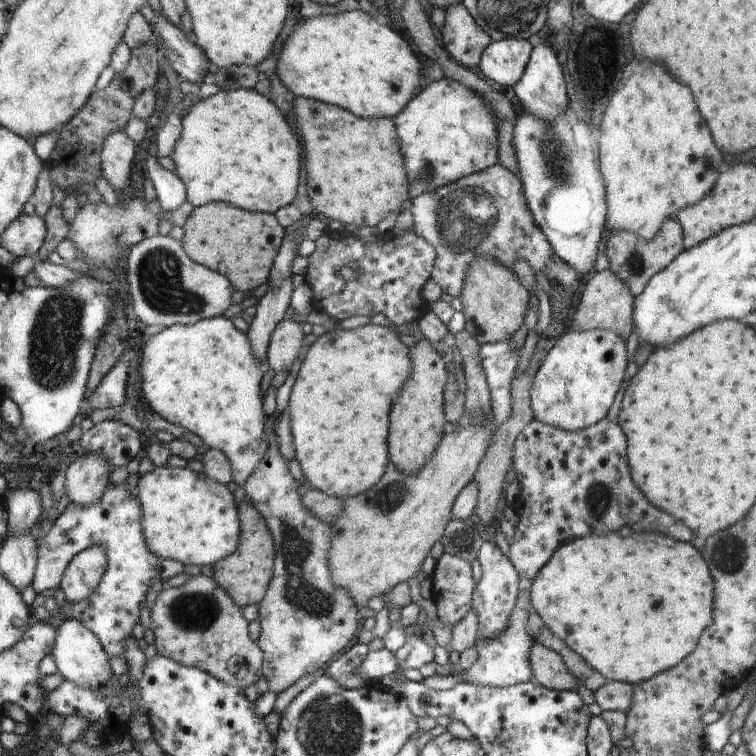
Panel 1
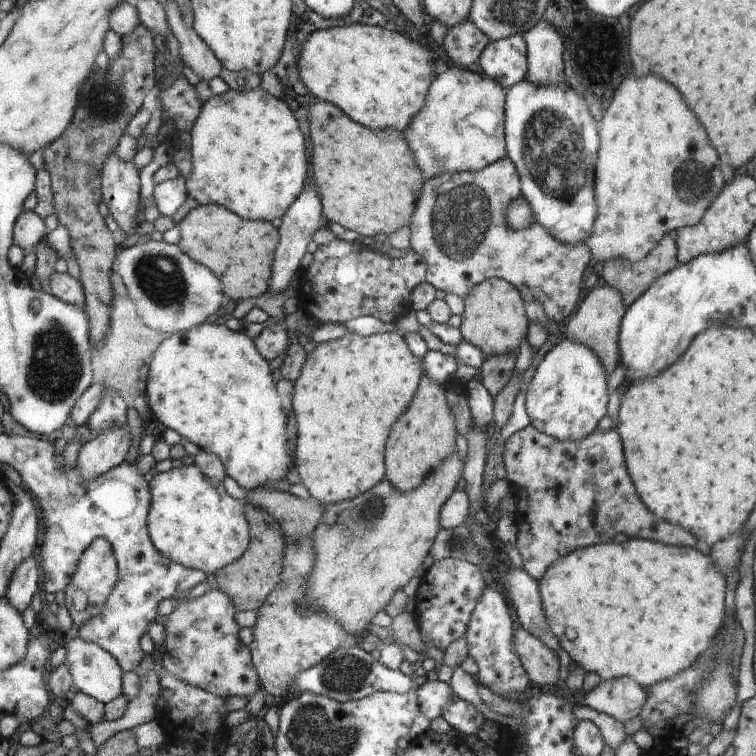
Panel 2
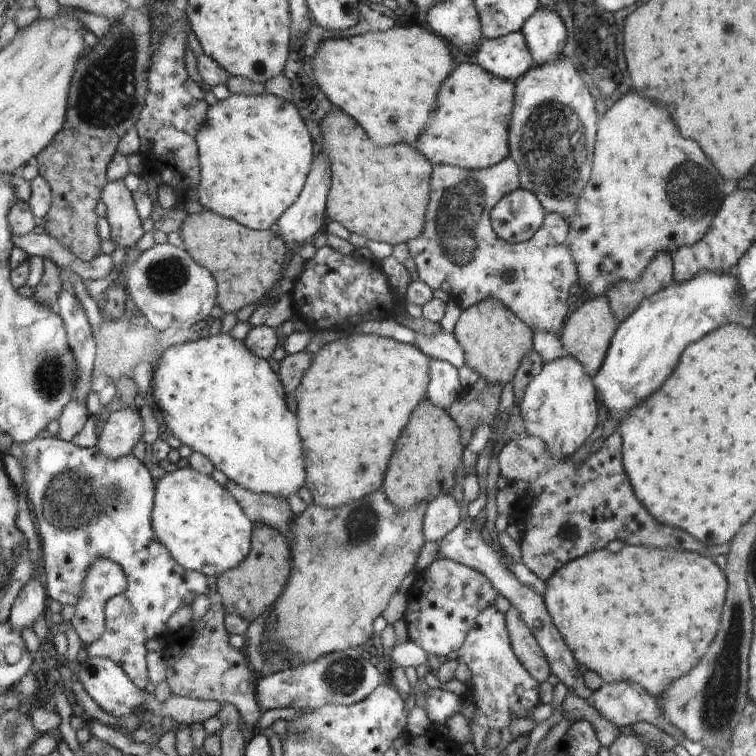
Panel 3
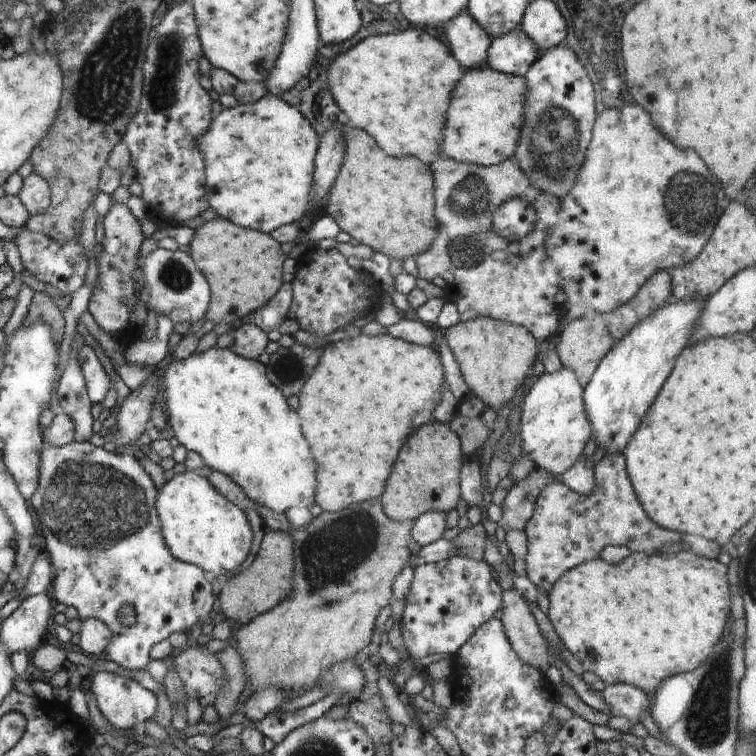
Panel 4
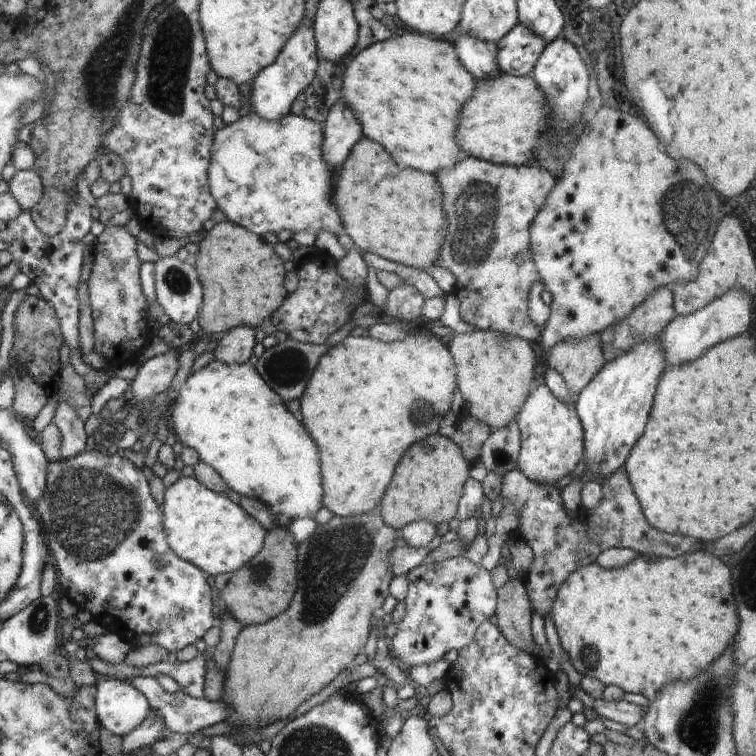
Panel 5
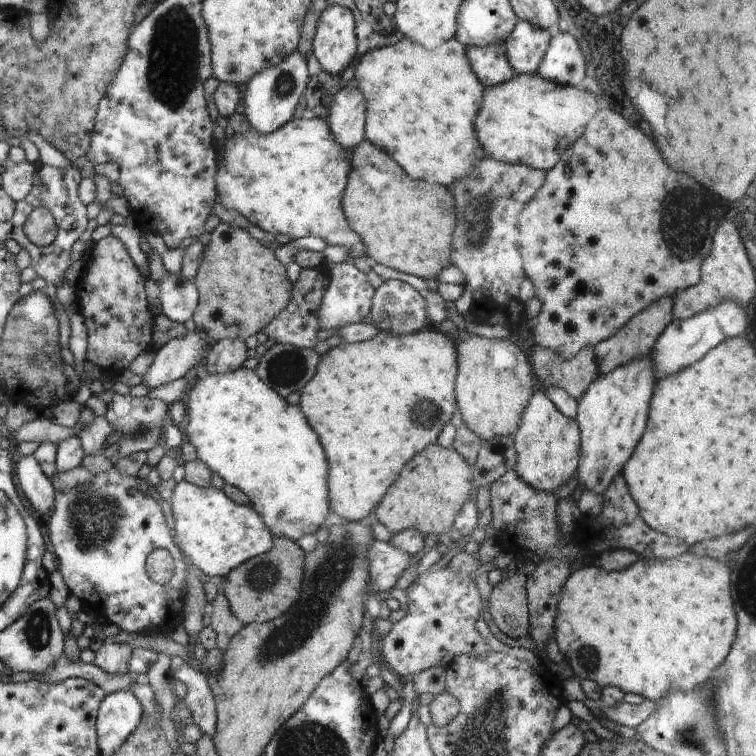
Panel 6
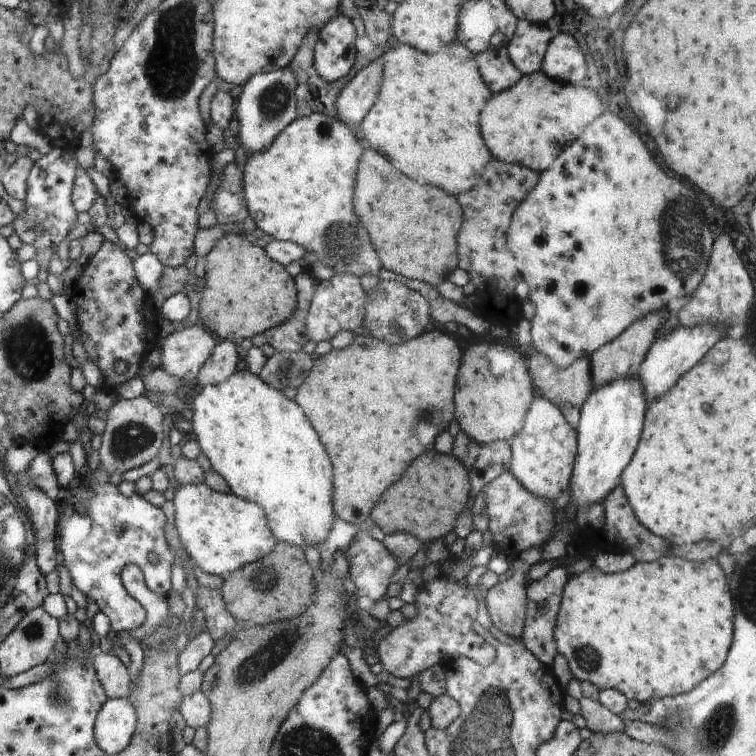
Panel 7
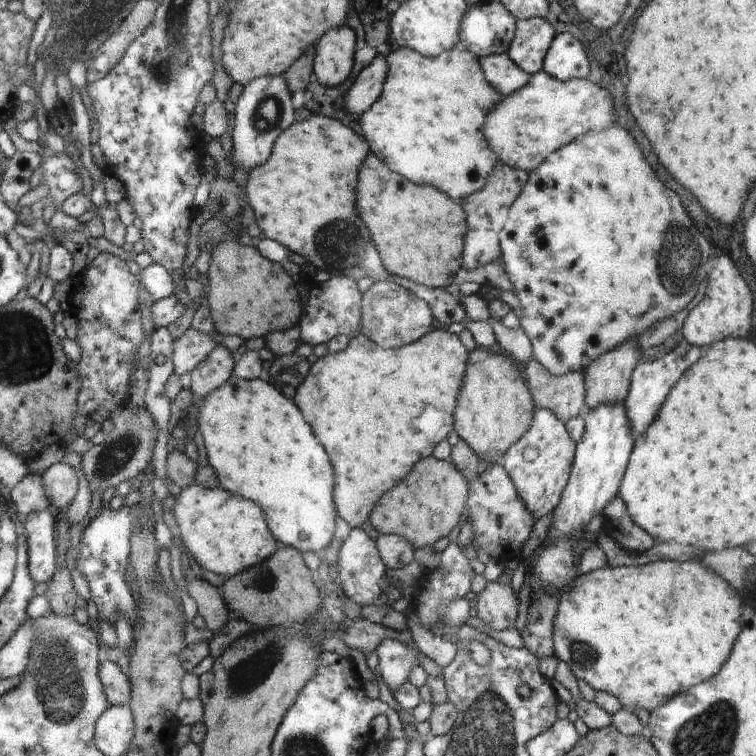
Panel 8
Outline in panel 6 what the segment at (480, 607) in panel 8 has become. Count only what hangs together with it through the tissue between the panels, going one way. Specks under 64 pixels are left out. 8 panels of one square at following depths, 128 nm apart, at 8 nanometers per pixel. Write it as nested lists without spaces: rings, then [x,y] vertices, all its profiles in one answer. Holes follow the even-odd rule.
[[[514,573],[492,587],[488,610],[498,628],[506,636],[520,638],[528,636],[528,606],[524,588],[526,574]]]

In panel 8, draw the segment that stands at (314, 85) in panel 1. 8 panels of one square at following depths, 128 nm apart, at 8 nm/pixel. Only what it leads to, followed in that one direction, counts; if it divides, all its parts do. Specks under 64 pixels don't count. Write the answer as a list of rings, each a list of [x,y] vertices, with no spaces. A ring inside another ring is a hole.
[[[458,42],[450,51],[442,52],[442,54],[434,58],[422,56],[419,52],[408,47],[393,46],[388,53],[387,61],[389,71],[381,97],[357,118],[362,128],[361,135],[366,137],[368,144],[371,144],[373,155],[377,156],[392,172],[400,173],[400,176],[407,177],[408,180],[417,185],[430,184],[430,186],[434,186],[434,188],[439,189],[443,193],[447,193],[452,200],[463,200],[472,193],[482,191],[488,183],[490,174],[494,171],[496,163],[499,162],[498,157],[483,135],[484,118],[487,118],[492,108],[502,100],[503,96],[487,80],[478,57],[467,48],[464,48],[462,43]]]

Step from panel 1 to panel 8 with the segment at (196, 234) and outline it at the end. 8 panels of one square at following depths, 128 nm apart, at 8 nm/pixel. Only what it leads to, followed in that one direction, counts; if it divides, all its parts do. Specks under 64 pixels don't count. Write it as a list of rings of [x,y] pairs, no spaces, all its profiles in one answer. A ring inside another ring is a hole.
[[[228,238],[211,248],[208,279],[209,310],[217,337],[237,335],[244,340],[285,332],[302,314],[302,304],[292,278],[280,263],[267,260],[258,248],[244,246]]]

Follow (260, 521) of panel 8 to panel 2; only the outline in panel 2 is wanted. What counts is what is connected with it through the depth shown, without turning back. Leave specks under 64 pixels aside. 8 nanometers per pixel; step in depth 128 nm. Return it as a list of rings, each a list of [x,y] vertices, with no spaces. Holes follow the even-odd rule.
[[[193,464],[157,473],[149,484],[154,502],[151,504],[150,522],[147,527],[150,529],[150,537],[155,543],[156,550],[165,557],[169,557],[179,565],[212,574],[246,554],[251,544],[251,534],[248,534],[245,508],[240,499],[234,500],[226,494],[222,483],[217,482],[216,486],[212,486],[210,478],[206,478],[204,473]]]

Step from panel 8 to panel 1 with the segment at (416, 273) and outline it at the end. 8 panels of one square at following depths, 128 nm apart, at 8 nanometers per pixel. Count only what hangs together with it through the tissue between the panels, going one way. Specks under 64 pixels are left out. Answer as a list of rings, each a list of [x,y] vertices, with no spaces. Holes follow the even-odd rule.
[[[296,97],[294,102],[298,128],[306,146],[307,191],[314,215],[363,227],[376,226],[388,214],[399,214],[412,196],[395,121],[388,117],[364,119],[308,97]]]

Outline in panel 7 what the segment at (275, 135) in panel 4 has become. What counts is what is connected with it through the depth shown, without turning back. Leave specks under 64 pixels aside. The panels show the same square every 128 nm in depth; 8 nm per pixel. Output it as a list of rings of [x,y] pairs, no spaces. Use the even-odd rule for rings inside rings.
[[[324,113],[296,117],[277,134],[270,147],[264,152],[250,155],[242,167],[243,191],[249,214],[256,226],[271,239],[290,241],[316,254],[318,262],[332,266],[336,273],[352,273],[357,277],[363,274],[377,275],[382,261],[354,209],[354,190],[358,179],[356,166],[359,166],[363,154],[364,144],[340,119]]]

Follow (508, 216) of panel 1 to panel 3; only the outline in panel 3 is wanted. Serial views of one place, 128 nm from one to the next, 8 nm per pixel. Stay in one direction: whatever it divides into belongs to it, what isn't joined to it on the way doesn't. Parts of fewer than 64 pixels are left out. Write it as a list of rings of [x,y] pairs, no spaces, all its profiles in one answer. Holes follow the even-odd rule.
[[[510,156],[485,169],[468,170],[447,164],[435,165],[430,183],[431,198],[427,206],[426,226],[420,236],[407,242],[419,279],[436,290],[442,286],[442,282],[448,282],[453,301],[463,310],[489,297],[496,297],[524,324],[536,328],[538,332],[552,333],[558,337],[563,331],[562,324],[568,312],[568,290],[579,277],[578,264],[571,248],[568,248],[570,230],[565,218],[556,212],[545,214],[537,233],[523,243],[506,242],[494,232],[490,220],[492,208],[500,198],[521,188],[519,165]]]

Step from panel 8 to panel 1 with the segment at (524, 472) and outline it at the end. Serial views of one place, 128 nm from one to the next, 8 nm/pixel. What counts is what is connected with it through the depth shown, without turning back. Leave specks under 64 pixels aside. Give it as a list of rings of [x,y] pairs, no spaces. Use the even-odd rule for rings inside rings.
[[[608,329],[566,330],[546,353],[533,376],[530,393],[533,418],[570,432],[599,423],[608,414],[614,396],[624,382],[626,348],[622,339]]]

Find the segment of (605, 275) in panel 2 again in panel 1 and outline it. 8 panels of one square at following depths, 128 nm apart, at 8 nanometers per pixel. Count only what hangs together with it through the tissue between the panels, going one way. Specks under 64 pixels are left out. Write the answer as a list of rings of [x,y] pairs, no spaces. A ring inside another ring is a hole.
[[[676,218],[668,220],[652,240],[644,240],[636,233],[618,231],[610,233],[603,246],[609,262],[609,270],[630,288],[634,297],[642,294],[650,280],[663,271],[684,249],[683,228]]]

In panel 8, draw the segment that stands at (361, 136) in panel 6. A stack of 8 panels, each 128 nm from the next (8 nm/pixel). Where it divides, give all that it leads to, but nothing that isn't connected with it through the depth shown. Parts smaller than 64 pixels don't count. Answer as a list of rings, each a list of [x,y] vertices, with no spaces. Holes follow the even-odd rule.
[[[384,53],[377,54],[369,65],[362,68],[347,92],[345,103],[350,118],[360,117],[381,97],[389,71],[387,56]]]

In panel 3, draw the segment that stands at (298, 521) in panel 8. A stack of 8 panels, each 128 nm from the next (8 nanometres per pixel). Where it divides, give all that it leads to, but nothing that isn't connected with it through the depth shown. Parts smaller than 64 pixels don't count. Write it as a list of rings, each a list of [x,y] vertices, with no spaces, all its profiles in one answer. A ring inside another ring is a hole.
[[[218,333],[162,351],[155,363],[151,389],[166,426],[182,445],[186,444],[194,452],[207,456],[228,480],[233,480],[243,489],[288,501],[305,489],[307,461],[303,439],[296,432],[294,420],[288,420],[282,385],[266,360],[250,352],[241,340],[232,338],[228,333]]]

